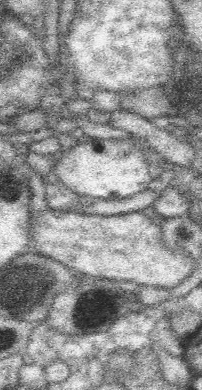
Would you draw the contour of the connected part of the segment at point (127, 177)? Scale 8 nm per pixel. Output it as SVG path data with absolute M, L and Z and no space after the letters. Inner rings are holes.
M88 136L79 139L74 148L65 147L59 151L59 159L56 166L53 167L53 172L63 185L66 185L75 194L82 196L116 200L141 193L152 182L148 161L144 159L144 148L142 144L136 142L136 139L121 136L121 141L118 140L117 137L116 139L106 139L106 141L96 141ZM127 140L136 144L134 153L122 151L124 149L122 143Z

